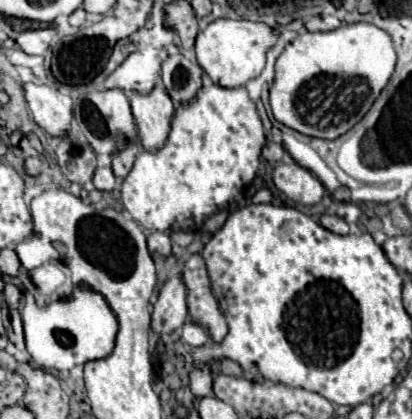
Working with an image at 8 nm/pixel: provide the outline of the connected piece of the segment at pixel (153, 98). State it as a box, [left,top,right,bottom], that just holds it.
[130,86,174,148]

